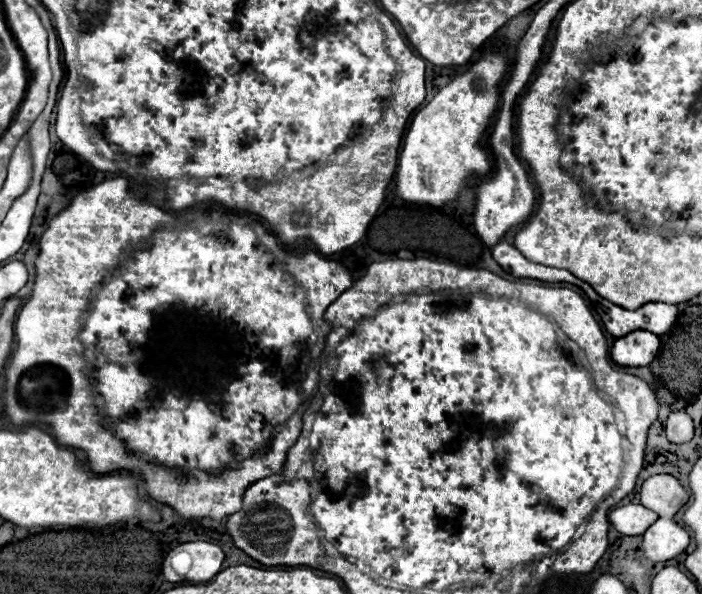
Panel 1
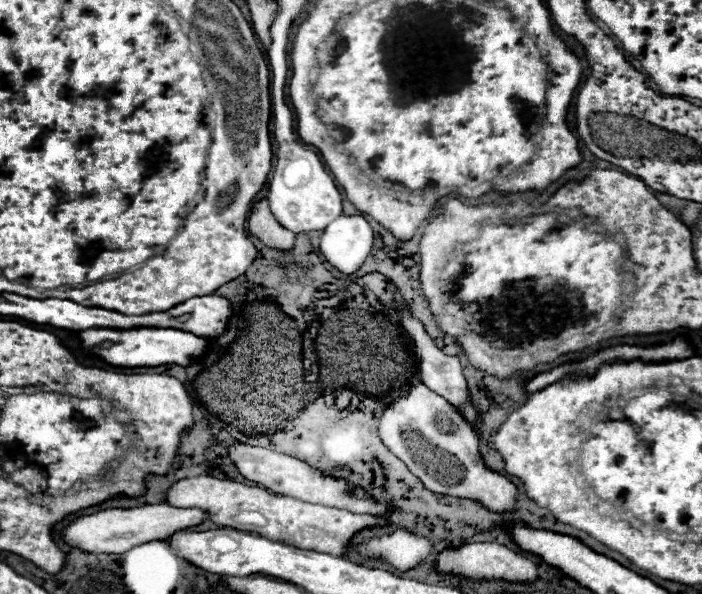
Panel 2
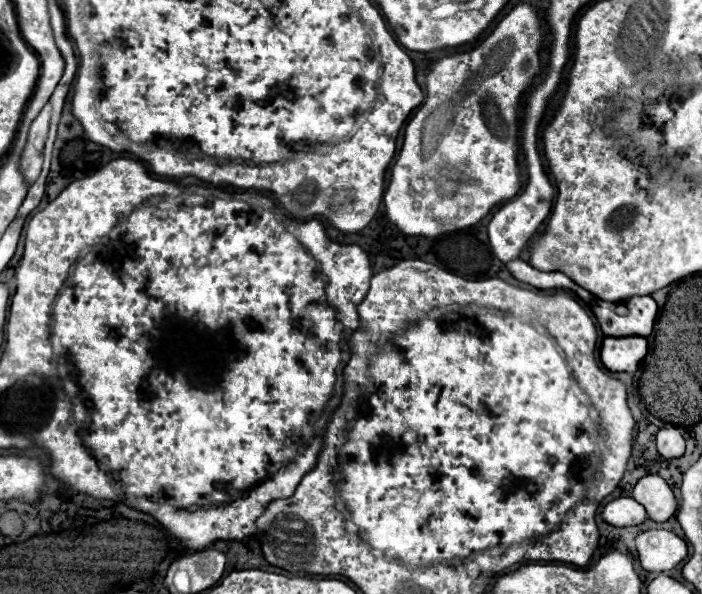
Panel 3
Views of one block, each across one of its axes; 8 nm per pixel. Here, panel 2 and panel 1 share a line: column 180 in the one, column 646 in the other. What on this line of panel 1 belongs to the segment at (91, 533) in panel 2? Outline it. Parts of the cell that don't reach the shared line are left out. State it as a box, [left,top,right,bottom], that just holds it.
[610,504,658,536]

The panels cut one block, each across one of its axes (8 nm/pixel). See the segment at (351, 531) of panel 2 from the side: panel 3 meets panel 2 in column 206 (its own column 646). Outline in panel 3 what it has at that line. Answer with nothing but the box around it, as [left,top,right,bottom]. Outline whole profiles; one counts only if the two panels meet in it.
[632,476,676,522]

